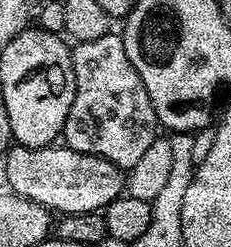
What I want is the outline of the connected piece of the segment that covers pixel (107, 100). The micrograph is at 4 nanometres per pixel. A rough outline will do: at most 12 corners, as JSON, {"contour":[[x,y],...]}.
{"contour":[[120,33],[76,43],[64,145],[128,172],[159,136]]}

